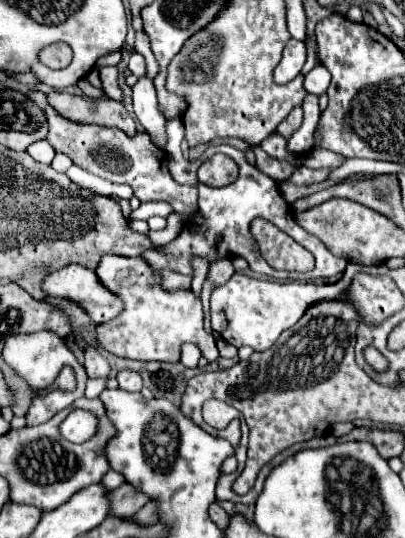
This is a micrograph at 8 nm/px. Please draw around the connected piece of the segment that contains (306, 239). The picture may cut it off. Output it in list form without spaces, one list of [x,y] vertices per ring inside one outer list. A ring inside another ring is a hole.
[[[179,119],[175,121],[167,121],[165,125],[167,129],[167,157],[169,157],[169,172],[173,179],[180,185],[193,185],[198,191],[198,208],[199,213],[203,215],[203,223],[185,223],[181,233],[163,249],[147,249],[141,257],[149,263],[149,267],[153,267],[155,273],[159,273],[161,277],[161,287],[165,289],[191,289],[191,281],[193,281],[193,259],[195,257],[203,257],[209,263],[215,263],[223,257],[243,257],[249,267],[259,273],[259,275],[269,275],[275,279],[295,279],[295,281],[311,281],[311,279],[321,279],[321,277],[335,277],[341,275],[345,271],[347,261],[341,257],[335,257],[315,235],[309,235],[305,229],[301,229],[295,219],[293,219],[293,211],[291,207],[281,199],[279,187],[271,177],[261,175],[261,171],[253,165],[249,165],[245,161],[245,155],[241,151],[237,151],[235,147],[229,145],[217,145],[217,147],[207,147],[207,151],[201,155],[201,159],[197,161],[187,161],[181,153],[181,143],[184,139],[184,127]],[[215,153],[225,153],[229,155],[237,165],[239,165],[239,177],[235,183],[225,185],[225,187],[211,187],[205,185],[197,179],[197,169],[199,165],[207,159],[213,157]],[[255,217],[265,217],[267,221],[275,223],[281,231],[285,231],[289,237],[297,239],[299,245],[303,245],[305,249],[309,249],[315,255],[315,269],[309,273],[285,273],[285,271],[271,271],[269,265],[265,263],[265,259],[259,255],[257,243],[253,241],[251,233],[249,233],[249,223]]]

